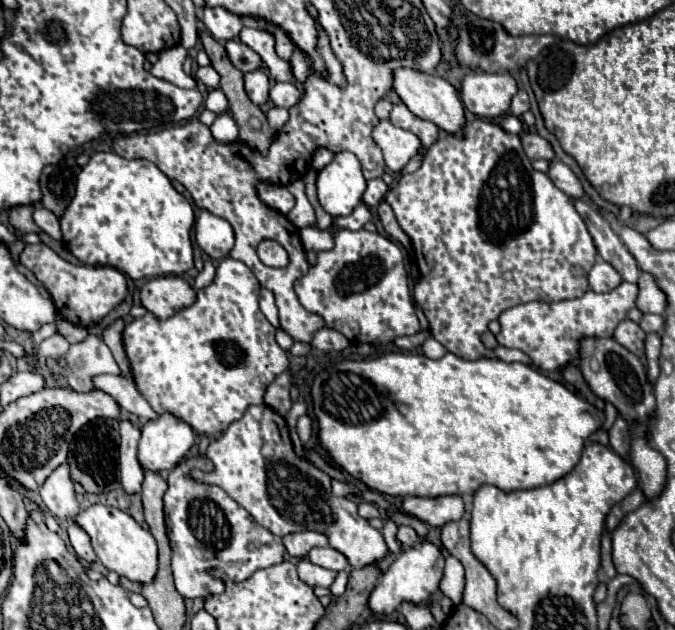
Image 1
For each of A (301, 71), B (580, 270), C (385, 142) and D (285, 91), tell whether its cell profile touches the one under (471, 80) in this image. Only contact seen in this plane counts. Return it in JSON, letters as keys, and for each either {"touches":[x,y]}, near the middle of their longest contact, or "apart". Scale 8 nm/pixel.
{"A":"apart","B":{"touches":[484,118]},"C":"apart","D":"apart"}

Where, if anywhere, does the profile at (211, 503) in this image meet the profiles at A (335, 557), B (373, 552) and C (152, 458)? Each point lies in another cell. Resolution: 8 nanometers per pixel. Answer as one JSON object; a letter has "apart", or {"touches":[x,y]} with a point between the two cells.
{"A":"apart","B":{"touches":[240,505]},"C":{"touches":[178,464]}}

